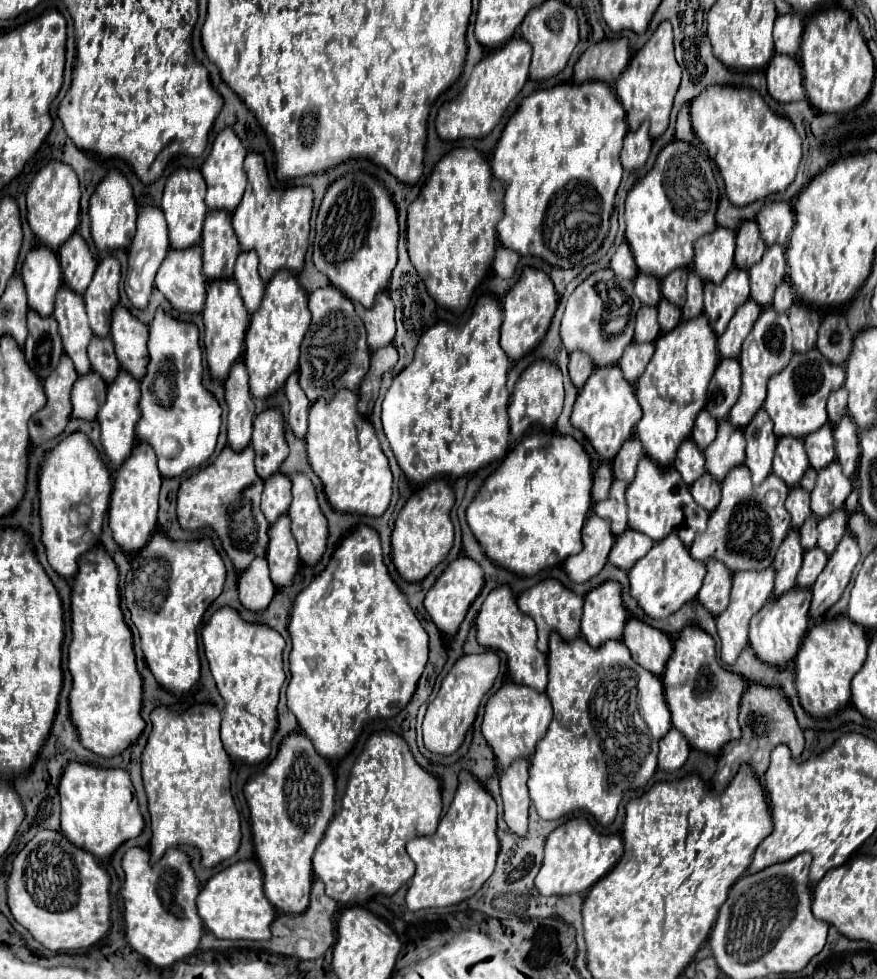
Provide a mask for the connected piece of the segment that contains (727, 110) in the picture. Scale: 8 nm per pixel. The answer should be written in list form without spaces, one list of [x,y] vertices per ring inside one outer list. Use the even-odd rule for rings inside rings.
[[[729,85],[709,87],[707,91],[703,91],[699,97],[691,101],[691,123],[693,123],[695,135],[709,151],[709,157],[717,163],[719,173],[725,181],[727,199],[733,205],[745,207],[771,193],[785,191],[793,183],[799,161],[801,161],[801,137],[789,119],[775,115],[765,105],[757,89],[751,89],[751,87],[739,89],[739,87],[729,87]]]

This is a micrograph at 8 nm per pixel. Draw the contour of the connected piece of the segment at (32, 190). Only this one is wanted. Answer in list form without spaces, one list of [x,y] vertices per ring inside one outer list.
[[[51,161],[33,177],[27,189],[27,221],[35,237],[49,249],[57,251],[57,247],[75,233],[79,225],[79,197],[79,179],[67,163]]]

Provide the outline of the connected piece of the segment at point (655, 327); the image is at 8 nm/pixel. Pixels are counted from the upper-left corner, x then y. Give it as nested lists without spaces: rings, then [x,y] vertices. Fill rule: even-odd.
[[[641,307],[637,313],[637,325],[635,325],[635,341],[647,343],[655,341],[659,337],[659,323],[657,323],[657,309],[655,307]]]

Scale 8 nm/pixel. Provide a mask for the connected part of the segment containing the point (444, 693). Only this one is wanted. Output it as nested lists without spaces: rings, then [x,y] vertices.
[[[489,651],[483,655],[463,655],[457,659],[453,669],[441,683],[437,697],[429,703],[423,719],[423,743],[429,751],[439,755],[451,755],[465,741],[469,727],[475,721],[481,699],[493,687],[493,681],[499,673],[499,657]]]

